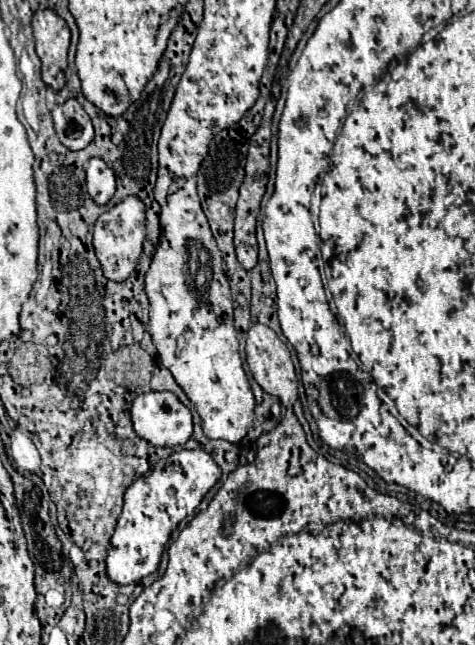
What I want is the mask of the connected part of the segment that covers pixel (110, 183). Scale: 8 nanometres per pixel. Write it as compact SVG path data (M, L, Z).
M99 157L87 163L87 191L97 205L105 205L115 193L115 171Z

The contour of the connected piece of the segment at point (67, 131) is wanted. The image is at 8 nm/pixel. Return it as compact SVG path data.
M67 99L53 109L55 131L61 143L69 149L83 149L93 139L93 125L77 99Z

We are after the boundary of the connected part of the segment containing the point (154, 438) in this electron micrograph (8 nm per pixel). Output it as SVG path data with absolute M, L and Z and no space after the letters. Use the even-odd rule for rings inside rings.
M151 391L135 397L131 407L131 419L135 433L149 441L153 447L179 447L185 445L193 435L191 411L169 391Z

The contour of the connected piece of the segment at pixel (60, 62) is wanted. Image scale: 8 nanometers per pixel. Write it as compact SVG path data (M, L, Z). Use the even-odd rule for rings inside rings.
M43 9L33 15L33 35L37 37L37 55L43 63L41 77L53 91L59 91L65 85L63 71L67 69L71 31L53 9Z

